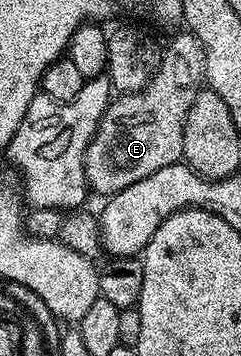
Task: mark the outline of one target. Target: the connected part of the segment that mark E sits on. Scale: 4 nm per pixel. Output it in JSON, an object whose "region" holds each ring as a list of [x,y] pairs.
{"region":[[[192,33],[185,34],[165,44],[162,63],[143,91],[119,94],[104,113],[86,150],[86,181],[91,192],[99,191],[102,197],[115,195],[120,189],[156,173],[156,169],[164,169],[164,165],[172,165],[182,159],[184,121],[192,101],[196,101],[198,92],[203,90],[206,73],[200,41]]]}

